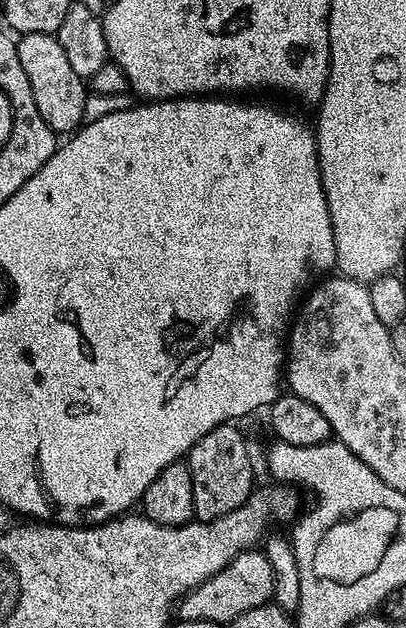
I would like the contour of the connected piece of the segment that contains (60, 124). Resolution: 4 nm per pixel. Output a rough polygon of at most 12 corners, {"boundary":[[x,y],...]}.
{"boundary":[[52,33],[17,38],[36,108],[59,135],[86,121],[87,82]]}

